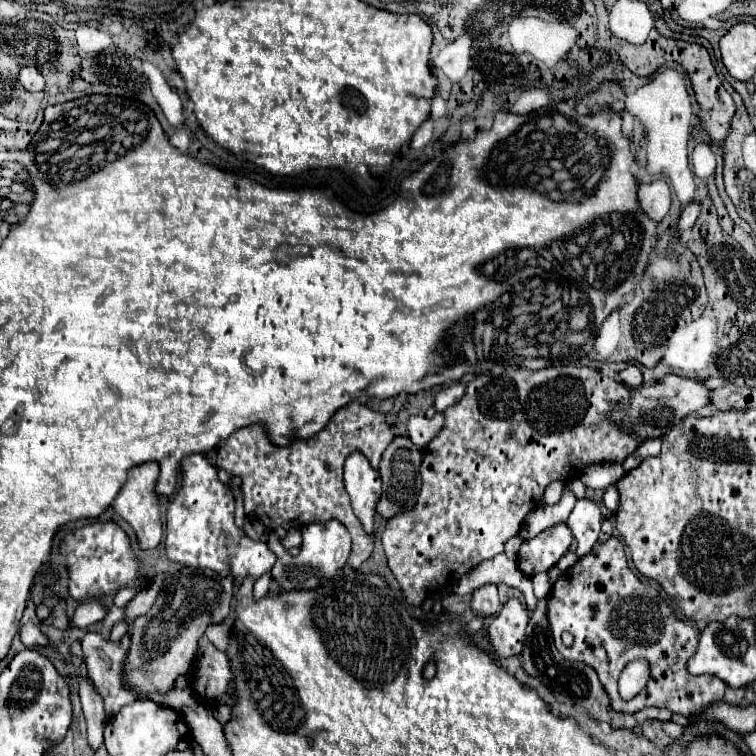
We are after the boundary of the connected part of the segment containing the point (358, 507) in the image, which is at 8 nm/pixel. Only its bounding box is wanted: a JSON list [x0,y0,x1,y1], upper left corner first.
[344,453,382,533]

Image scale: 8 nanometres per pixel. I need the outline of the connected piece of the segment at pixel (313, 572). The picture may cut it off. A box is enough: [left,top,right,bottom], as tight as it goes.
[272,519,350,591]

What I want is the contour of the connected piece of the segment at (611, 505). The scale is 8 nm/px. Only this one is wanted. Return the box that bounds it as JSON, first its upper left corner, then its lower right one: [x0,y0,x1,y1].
[602,483,618,513]

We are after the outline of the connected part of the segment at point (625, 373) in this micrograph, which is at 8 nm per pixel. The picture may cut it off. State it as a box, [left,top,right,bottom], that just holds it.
[620,367,642,389]

